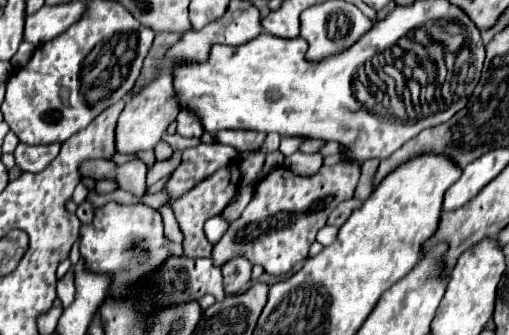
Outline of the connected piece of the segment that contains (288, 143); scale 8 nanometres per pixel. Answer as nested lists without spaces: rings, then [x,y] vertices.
[[[294,136],[294,137],[282,137],[279,150],[285,157],[288,157],[299,150],[300,145],[308,140],[304,137]]]

